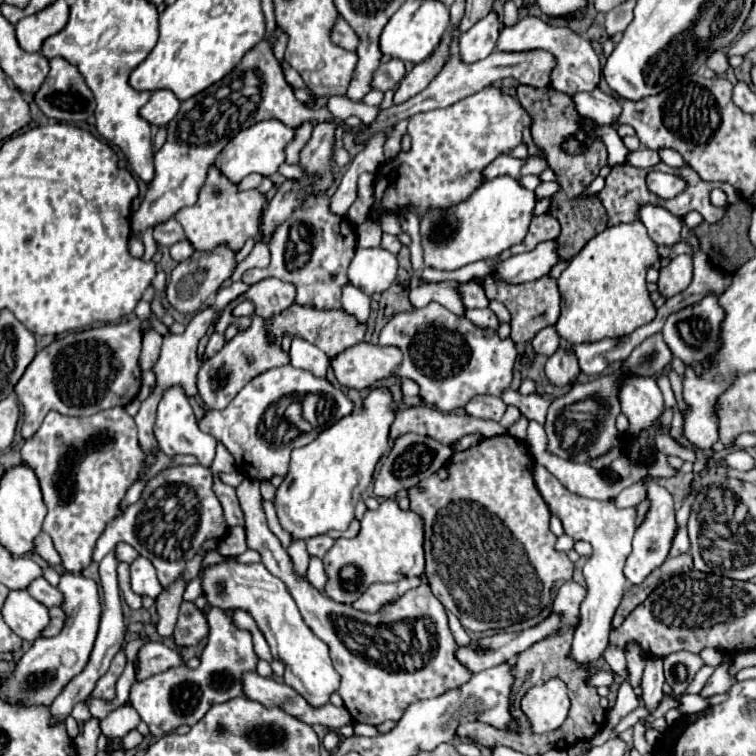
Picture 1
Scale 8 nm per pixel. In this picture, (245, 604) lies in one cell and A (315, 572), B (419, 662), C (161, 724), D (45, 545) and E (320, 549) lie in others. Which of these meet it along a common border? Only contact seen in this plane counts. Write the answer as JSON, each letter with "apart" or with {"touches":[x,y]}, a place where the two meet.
{"A":"apart","B":{"touches":[305,621]},"C":{"touches":[220,609]},"D":"apart","E":"apart"}

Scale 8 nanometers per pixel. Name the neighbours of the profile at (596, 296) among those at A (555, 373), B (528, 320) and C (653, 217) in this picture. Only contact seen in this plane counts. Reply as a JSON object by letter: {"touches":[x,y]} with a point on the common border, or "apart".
{"A":{"touches":[567,340]},"B":{"touches":[560,301]},"C":{"touches":[647,231]}}

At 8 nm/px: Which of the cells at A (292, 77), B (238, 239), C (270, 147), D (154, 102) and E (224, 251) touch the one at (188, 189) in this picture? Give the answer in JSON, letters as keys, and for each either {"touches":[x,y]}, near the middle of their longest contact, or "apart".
{"A":{"touches":[285,77]},"B":{"touches":[198,192]},"C":{"touches":[248,128]},"D":{"touches":[174,114]},"E":"apart"}

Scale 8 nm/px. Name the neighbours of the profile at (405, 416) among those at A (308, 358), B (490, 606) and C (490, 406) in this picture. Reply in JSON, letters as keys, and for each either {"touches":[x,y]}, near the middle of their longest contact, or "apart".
{"A":"apart","B":{"touches":[495,435]},"C":{"touches":[479,417]}}

